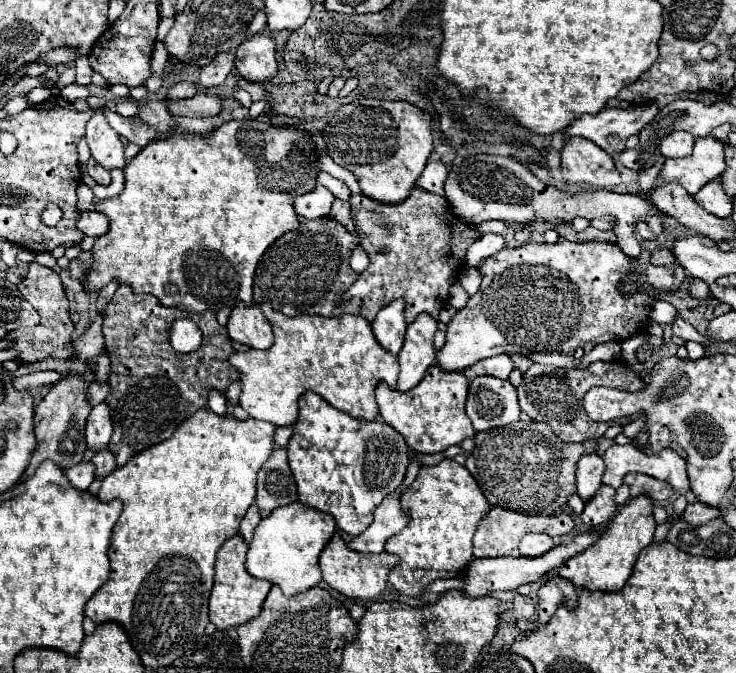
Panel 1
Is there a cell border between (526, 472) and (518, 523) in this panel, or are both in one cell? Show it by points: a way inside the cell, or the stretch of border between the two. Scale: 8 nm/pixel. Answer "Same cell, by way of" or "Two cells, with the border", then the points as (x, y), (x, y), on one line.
Two cells, with the border (493, 507), (500, 507), (501, 509), (513, 510), (515, 513), (527, 514), (528, 516), (554, 515), (561, 512)

